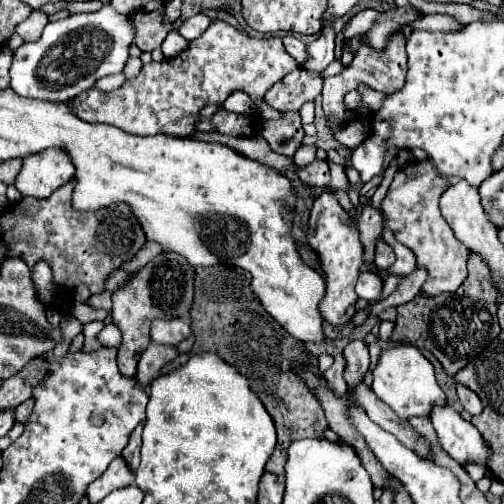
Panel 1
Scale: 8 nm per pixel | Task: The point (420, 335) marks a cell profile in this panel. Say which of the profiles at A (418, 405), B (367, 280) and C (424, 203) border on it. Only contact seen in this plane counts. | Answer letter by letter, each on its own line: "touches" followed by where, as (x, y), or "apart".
A: touches (407, 343)
B: apart
C: touches (453, 291)

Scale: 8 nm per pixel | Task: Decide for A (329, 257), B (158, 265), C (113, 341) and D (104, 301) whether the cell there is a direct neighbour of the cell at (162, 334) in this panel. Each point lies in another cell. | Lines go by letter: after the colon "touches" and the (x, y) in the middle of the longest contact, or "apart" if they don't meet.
A: apart
B: touches (161, 318)
C: apart
D: apart

